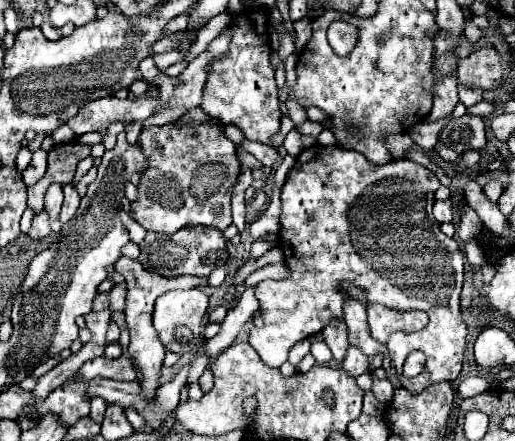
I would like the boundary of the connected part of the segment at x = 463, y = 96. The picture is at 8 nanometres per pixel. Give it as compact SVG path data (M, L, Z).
M459 87L459 101L461 101L465 107L471 107L471 105L477 105L479 101L483 101L483 95L481 95L481 91L477 91L477 89Z

